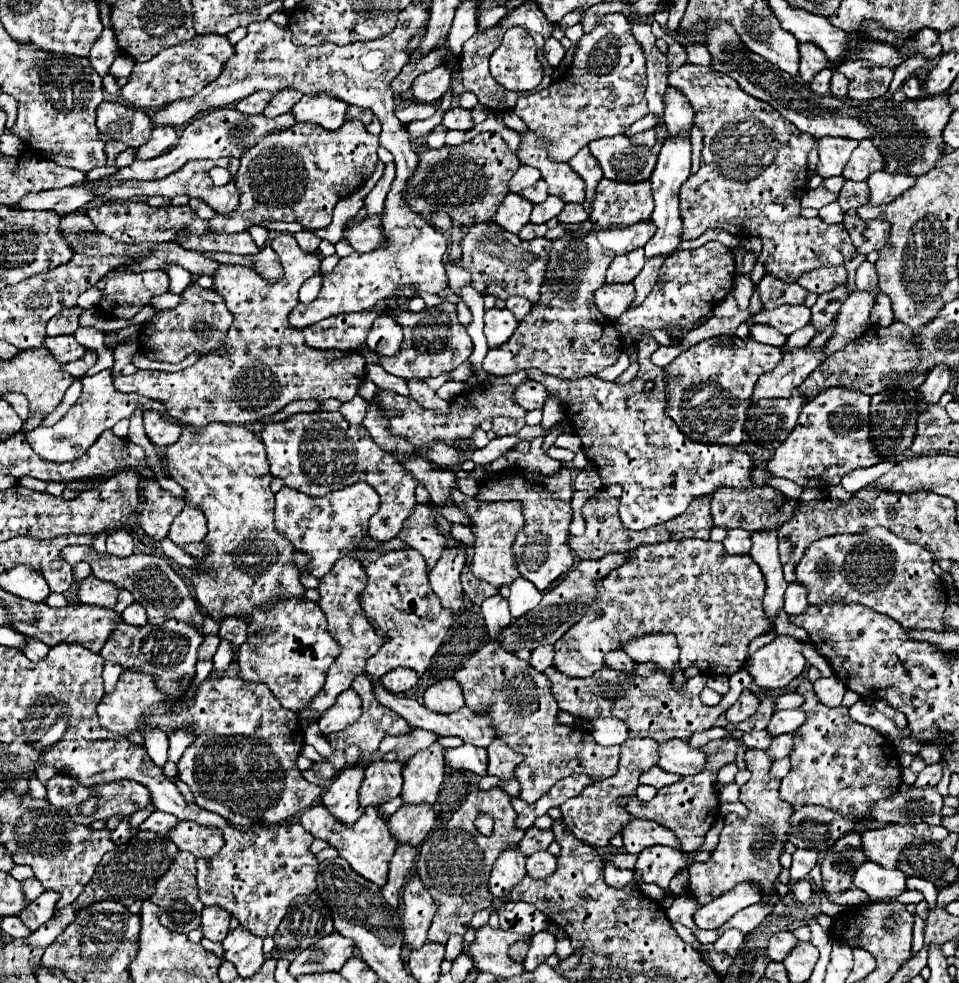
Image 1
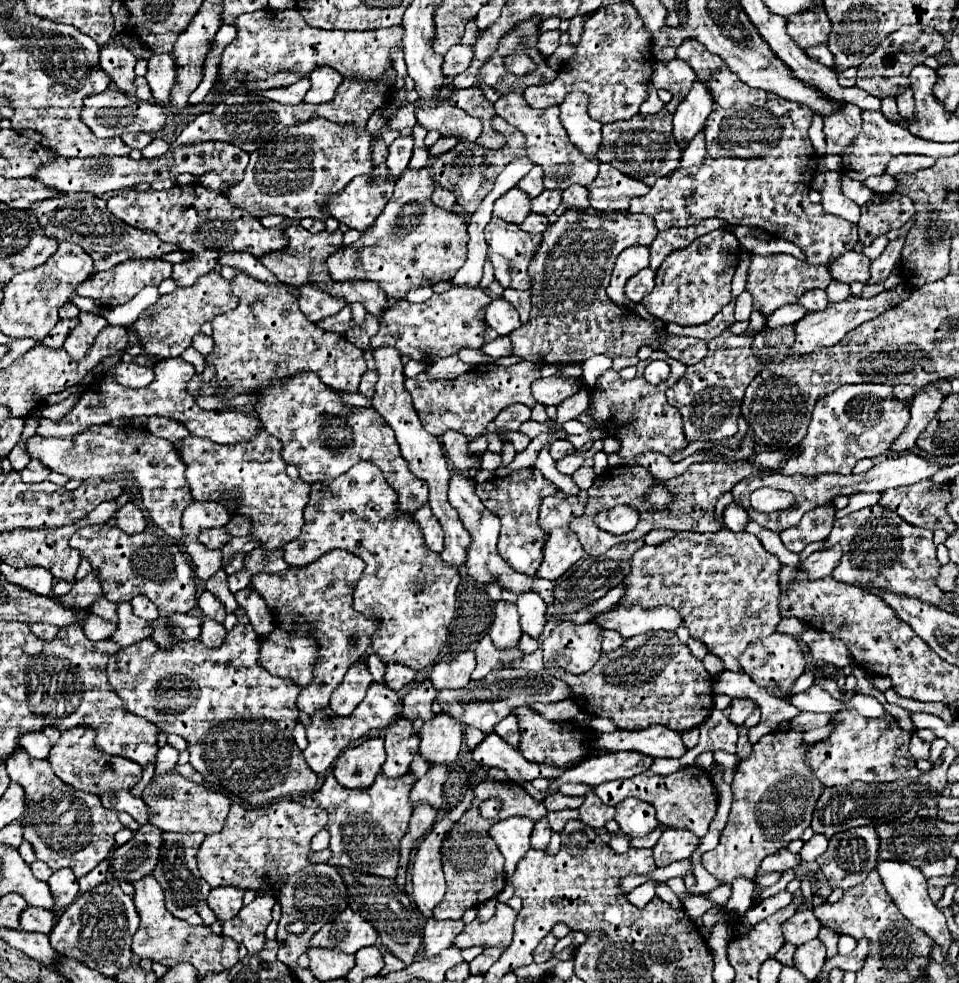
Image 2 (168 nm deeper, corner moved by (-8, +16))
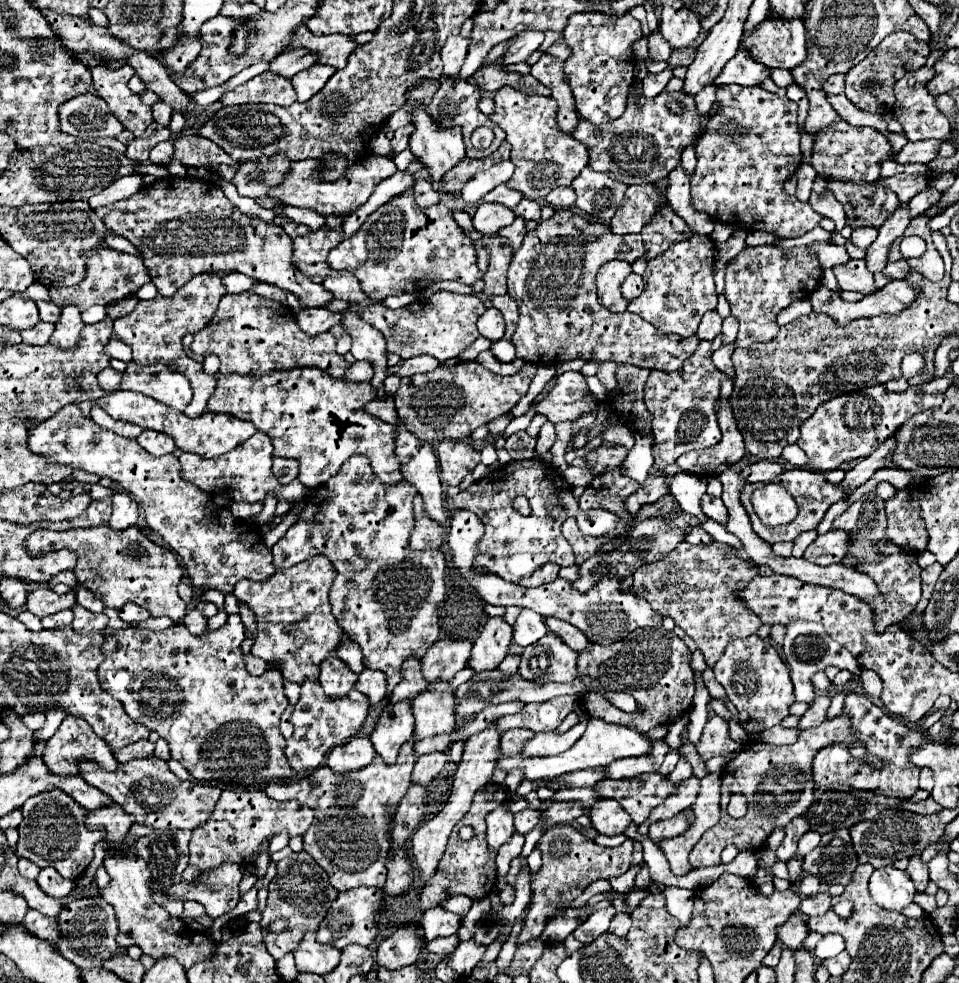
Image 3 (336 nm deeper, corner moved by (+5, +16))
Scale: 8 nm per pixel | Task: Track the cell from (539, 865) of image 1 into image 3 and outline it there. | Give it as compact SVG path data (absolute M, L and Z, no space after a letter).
M524 808L522 812L514 814L514 828L518 834L528 834L540 820L540 812L534 808Z

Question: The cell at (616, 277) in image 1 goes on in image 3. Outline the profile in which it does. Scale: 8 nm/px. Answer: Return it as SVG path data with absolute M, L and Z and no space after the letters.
M612 260L600 268L600 272L596 274L596 290L598 290L598 300L604 308L612 312L626 312L628 302L622 298L620 284L630 272L632 272L630 264L620 260Z

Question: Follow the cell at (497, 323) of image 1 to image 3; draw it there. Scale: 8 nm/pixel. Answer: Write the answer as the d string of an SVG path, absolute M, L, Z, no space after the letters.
M488 308L480 318L478 318L478 330L480 336L496 342L504 336L504 318L496 308Z

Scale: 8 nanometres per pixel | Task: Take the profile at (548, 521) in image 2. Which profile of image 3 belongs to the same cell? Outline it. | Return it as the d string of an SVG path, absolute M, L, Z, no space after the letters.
M544 564L544 566L538 568L530 578L520 580L520 586L536 588L536 586L540 586L540 584L548 584L548 582L552 582L552 580L558 578L558 570L560 570L558 564Z

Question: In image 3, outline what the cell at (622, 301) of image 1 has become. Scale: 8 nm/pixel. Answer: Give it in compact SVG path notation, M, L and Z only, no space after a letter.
M628 274L626 280L622 282L622 294L624 294L626 300L638 298L642 290L644 290L644 280L638 274Z

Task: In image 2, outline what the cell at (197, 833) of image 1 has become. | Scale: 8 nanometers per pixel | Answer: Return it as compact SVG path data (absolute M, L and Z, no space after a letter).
M167 772L163 778L151 782L143 796L141 796L149 808L151 808L151 818L149 822L165 832L203 832L203 834L217 834L221 832L225 818L229 814L229 798L223 792L209 790L205 786L197 786L181 776L175 776Z

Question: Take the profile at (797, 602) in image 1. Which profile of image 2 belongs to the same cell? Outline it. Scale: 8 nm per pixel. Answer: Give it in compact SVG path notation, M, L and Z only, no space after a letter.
M835 546L831 550L819 550L819 552L813 552L807 560L803 560L797 566L797 570L805 572L811 580L825 578L825 576L829 576L833 572L839 558L841 558L841 548L839 546Z

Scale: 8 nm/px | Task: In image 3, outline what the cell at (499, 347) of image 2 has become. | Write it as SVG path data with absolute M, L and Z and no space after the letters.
M498 340L492 344L492 352L500 362L512 362L516 358L516 350L514 344L510 344L508 340Z

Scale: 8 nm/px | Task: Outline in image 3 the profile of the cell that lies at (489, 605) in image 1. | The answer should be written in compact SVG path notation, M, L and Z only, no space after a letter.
M490 618L480 638L474 642L468 666L478 674L484 670L496 670L506 658L508 644L512 640L512 626L504 618Z

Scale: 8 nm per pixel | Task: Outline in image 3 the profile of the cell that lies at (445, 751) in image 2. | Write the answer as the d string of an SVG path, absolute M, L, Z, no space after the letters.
M432 682L416 700L412 700L412 710L416 718L416 738L430 738L436 734L452 732L456 726L456 696L448 682Z

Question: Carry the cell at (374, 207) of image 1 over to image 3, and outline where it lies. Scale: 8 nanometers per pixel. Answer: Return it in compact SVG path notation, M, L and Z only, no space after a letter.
M408 124L408 126L404 126L404 128L398 128L398 130L394 132L392 148L394 148L396 154L408 148L408 136L410 136L410 134L412 134L412 124Z

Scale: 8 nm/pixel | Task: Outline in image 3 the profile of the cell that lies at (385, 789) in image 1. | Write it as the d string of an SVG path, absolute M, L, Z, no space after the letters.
M402 700L400 704L388 704L382 710L374 732L370 734L370 742L374 744L374 750L384 758L386 764L394 764L400 746L408 742L412 734L412 706L408 700Z

